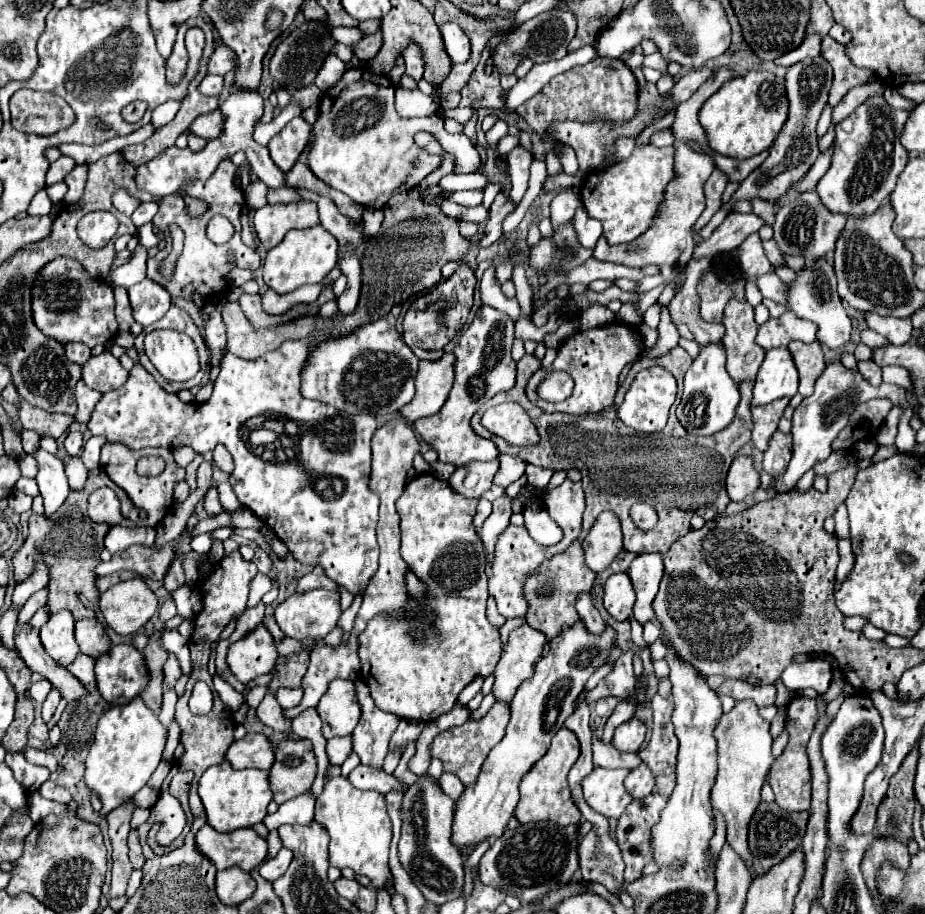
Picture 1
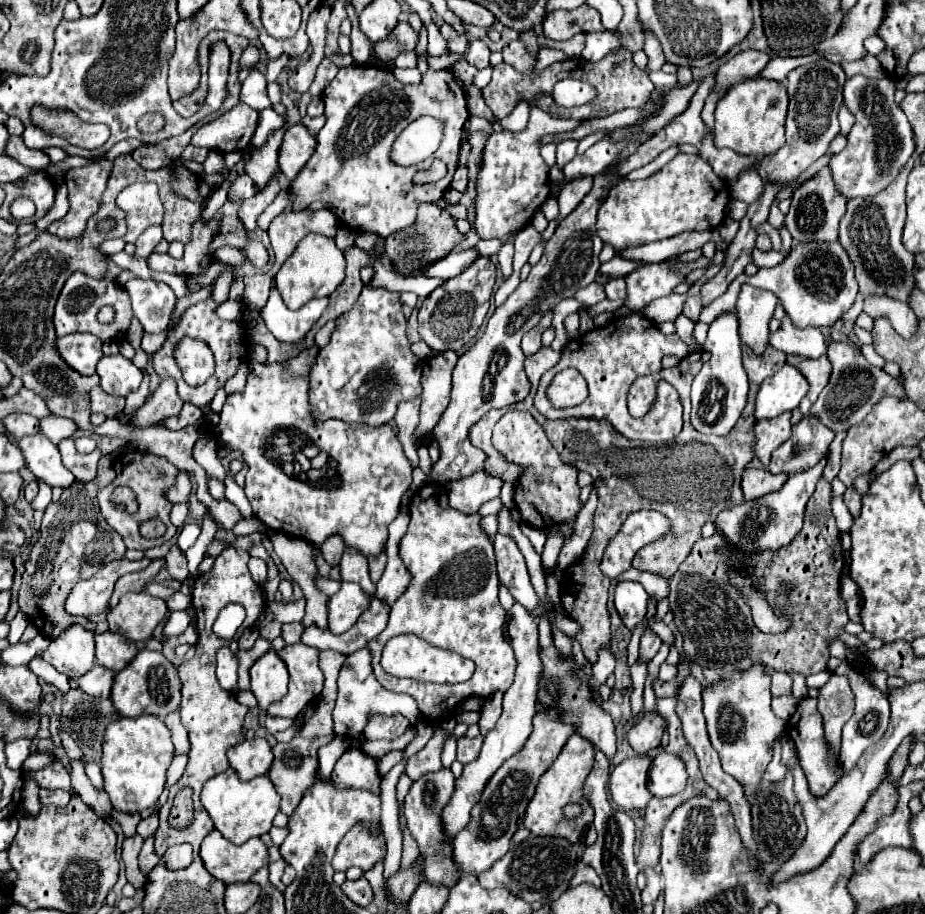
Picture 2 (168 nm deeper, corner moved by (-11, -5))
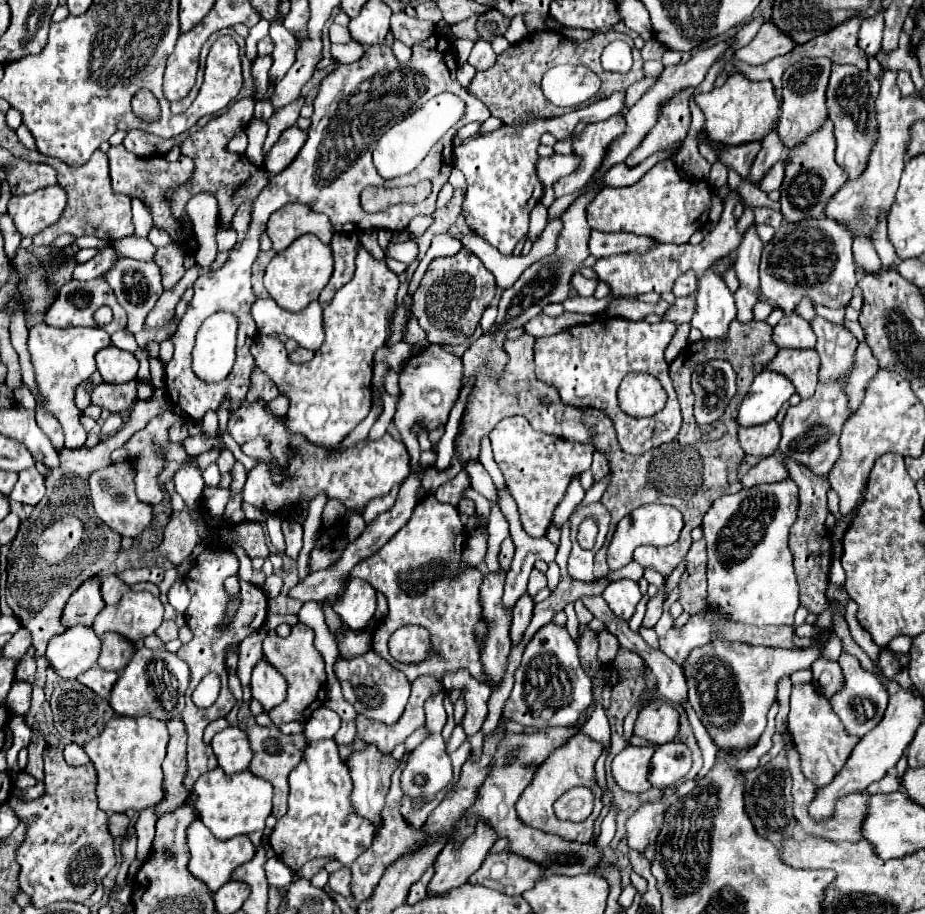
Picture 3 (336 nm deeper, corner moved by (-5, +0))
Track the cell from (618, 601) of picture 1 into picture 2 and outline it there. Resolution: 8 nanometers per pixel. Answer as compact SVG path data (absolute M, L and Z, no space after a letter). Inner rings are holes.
M619 582L615 586L615 608L627 628L635 628L647 614L647 592L639 582Z

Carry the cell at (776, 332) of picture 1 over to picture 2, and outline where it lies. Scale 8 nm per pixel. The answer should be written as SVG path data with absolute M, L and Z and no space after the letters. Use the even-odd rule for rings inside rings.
M785 318L781 328L769 336L769 344L785 354L801 354L811 358L819 358L827 352L827 342L819 328L797 328L791 318Z

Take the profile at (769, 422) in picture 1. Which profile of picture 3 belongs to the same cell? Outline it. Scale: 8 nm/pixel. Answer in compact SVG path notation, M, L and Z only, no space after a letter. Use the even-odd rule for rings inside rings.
M769 421L755 427L741 427L739 429L739 443L747 455L753 457L769 457L777 451L781 439L781 429L777 421Z

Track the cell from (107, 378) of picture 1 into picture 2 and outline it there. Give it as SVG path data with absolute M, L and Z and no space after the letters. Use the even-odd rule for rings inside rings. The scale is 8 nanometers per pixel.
M121 354L103 356L97 362L97 374L101 378L101 388L111 396L127 396L135 392L143 380L141 370Z

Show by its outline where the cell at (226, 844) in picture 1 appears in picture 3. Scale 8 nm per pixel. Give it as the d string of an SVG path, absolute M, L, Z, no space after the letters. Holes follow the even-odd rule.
M195 819L187 827L187 849L189 849L189 871L191 871L191 875L201 879L207 885L211 895L215 895L219 891L219 887L227 883L231 873L241 863L247 863L255 853L255 847L253 847L253 843L249 841L247 835L237 835L233 839L219 841L219 839L215 839L215 835L199 819Z

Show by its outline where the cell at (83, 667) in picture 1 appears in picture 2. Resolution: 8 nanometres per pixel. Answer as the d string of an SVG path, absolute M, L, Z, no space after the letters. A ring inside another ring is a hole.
M95 664L87 674L83 674L77 682L79 688L91 696L99 696L99 698L109 698L111 694L111 686L113 686L113 676L115 672Z

